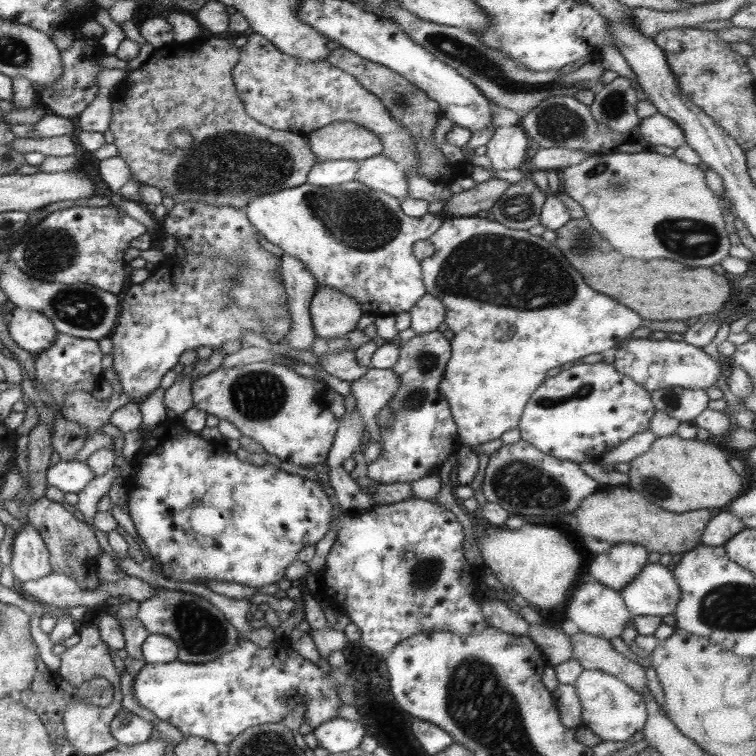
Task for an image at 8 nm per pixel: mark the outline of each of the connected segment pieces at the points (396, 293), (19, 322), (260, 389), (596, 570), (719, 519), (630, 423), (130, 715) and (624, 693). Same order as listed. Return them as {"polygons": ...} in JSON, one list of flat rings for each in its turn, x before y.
{"polygons":[[[356,181,329,188,305,183,273,194,263,194,249,200,243,214,267,243,303,263,317,284,351,297,363,314,376,318,408,312,426,293,421,282,420,262,413,255,413,244,417,240,429,239,446,219,441,212,409,218,402,213,399,200]],[[14,307,10,311,7,331,20,349,36,355,52,345,57,333,50,319,21,307]],[[270,361,264,362,253,362,250,364,245,364,241,366,233,366,230,368,227,367,218,367,212,370,205,376,201,376,192,381,192,387,190,390,192,396,193,407,202,410,207,415,211,415,211,417,216,416,218,420,228,420,237,428,243,436,249,436,257,443,261,444,264,450,264,454,269,454,271,456,275,456,277,460,281,462,289,463,290,465,295,466,313,466,321,463,325,463,327,461,327,454,331,448,331,443,333,440,333,435,339,426,339,420,335,418,333,413,325,407,325,403,323,400,323,392,327,388,324,388,322,382,319,379,314,379,313,377,303,377,295,374,295,371,286,367,286,365,271,363]],[[633,542,613,544,585,566,585,574,614,591,621,590,648,563,648,550]],[[725,508,710,518,702,530,700,543,705,546,722,546,736,532,745,529,743,523]],[[582,362,560,371,553,377,545,377,527,399,518,422,518,430,520,439,542,454,573,462,578,466,581,462,597,463,604,453,610,452,633,434,648,430,648,422,653,413,648,391,615,370,611,363]],[[121,708,111,720,108,728,111,737,118,744,131,746,149,739,152,732,152,723,146,722,133,712]],[[583,670,575,683,575,694,581,706,582,725,601,739,601,742,624,742,641,729,646,722,646,709,641,695,635,693,618,678,599,670]]]}

